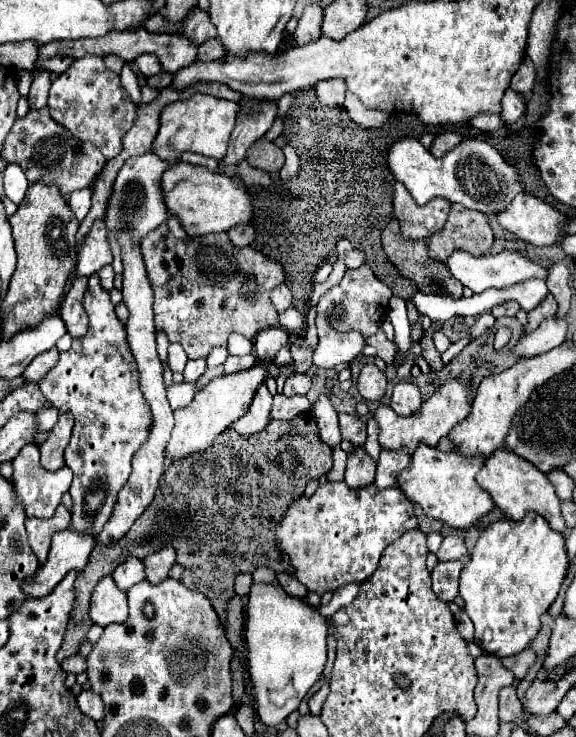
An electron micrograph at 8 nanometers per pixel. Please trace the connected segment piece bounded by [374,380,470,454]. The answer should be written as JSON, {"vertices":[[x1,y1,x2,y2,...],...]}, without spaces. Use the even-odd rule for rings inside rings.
{"vertices":[[450,380,444,386,438,388,438,392,424,400,424,408,416,416,402,418,398,416,390,406,380,406,374,414,378,422,378,444,384,450,406,450,412,454,416,450,416,444,426,442,428,446,436,446,442,436,446,436,458,422,462,422,468,416,470,404,468,404,468,390,470,384,464,380]]}

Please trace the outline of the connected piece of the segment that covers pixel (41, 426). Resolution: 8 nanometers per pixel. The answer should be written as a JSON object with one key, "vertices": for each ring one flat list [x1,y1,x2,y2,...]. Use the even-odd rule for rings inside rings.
{"vertices":[[42,408,37,413,38,432,50,431,56,424,60,413,56,408]]}

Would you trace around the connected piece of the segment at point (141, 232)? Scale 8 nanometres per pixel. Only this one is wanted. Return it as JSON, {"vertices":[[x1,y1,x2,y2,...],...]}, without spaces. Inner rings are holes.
{"vertices":[[146,152,142,156,132,156,130,160,126,160,126,164,120,168,116,182,112,186,112,194,108,200,108,208,106,208,106,228,108,228,108,240,112,246,112,254,114,254,114,272,122,274,124,272,124,262,122,262,122,246,118,242,120,234,124,230,130,232,132,244,140,244,144,236,148,236,152,230,156,230,160,224,164,224,170,218,170,212,164,204,164,196,162,196,162,188,160,188,160,178,162,172,168,170,170,164,166,160,160,160,156,154]]}

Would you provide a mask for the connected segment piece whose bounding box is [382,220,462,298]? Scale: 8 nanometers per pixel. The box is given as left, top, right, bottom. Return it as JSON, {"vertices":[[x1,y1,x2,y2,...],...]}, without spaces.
{"vertices":[[390,220,390,224,382,232,382,248,388,256,388,260,400,270,400,274,412,282,416,282,418,290,422,294,450,294,454,298,462,296,462,284,454,280,454,276,448,272,446,264,434,262,428,252,426,252,426,242,424,240,404,240,398,230,398,222]]}

